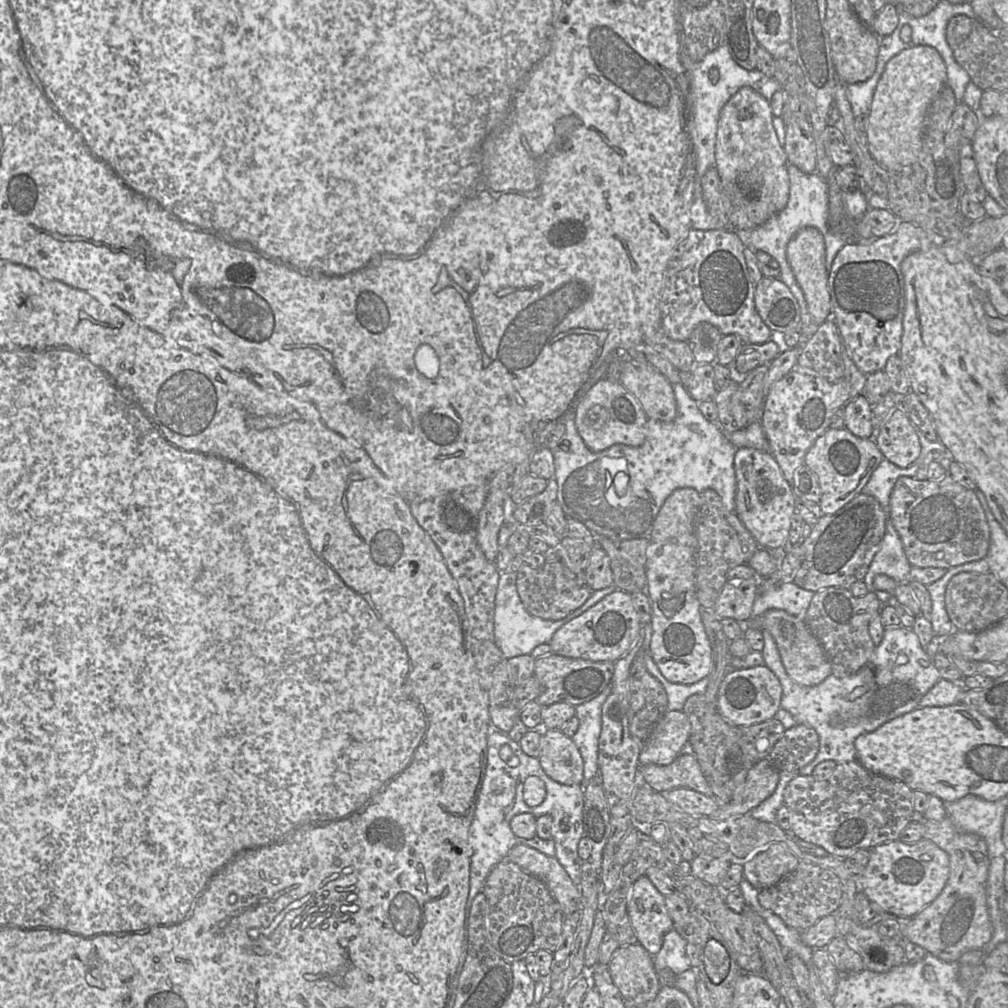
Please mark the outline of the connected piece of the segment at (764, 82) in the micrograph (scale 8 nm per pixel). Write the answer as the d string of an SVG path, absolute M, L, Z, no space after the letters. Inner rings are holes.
M722 45L706 54L703 59L693 65L689 71L690 113L686 128L689 129L689 140L694 151L696 169L696 187L694 204L691 208L691 228L698 230L726 229L708 211L702 199L701 179L715 164L715 145L720 112L727 101L741 88L751 87L768 101L781 88L773 77L767 77L758 70L747 71L732 58L728 48Z

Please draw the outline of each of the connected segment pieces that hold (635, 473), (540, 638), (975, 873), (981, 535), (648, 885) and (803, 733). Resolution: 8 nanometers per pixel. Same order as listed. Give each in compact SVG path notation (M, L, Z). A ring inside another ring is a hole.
M681 383L672 385L677 405L677 416L671 422L648 419L644 443L639 447L614 445L603 451L590 450L580 437L574 419L574 412L566 414L563 423L566 432L559 444L550 449L555 460L554 479L557 482L556 502L567 518L585 525L593 535L602 535L614 542L648 539L651 537L656 517L665 500L679 488L694 488L699 494L707 489L716 491L723 506L729 512L736 507L736 477L734 456L737 448L747 447L769 452L768 441L759 422L747 428L727 432L704 418L697 403Z
M502 572L495 596L494 641L507 659L520 655L531 655L533 649L538 645L548 644L554 633L566 623L566 617L552 621L530 615L519 598L516 578L516 572Z
M948 816L940 821L926 820L923 839L934 842L948 854L949 877L939 896L911 918L903 936L905 941L921 946L940 960L959 962L964 953L983 949L992 938L986 904L987 846L980 836L958 830Z
M947 473L940 480L899 477L890 497L889 517L912 567L959 566L986 557L990 528L974 491Z
M642 876L635 881L628 899L628 914L641 944L652 956L656 955L666 933L673 929L673 920L663 896L652 882Z
M797 723L786 729L774 745L769 759L779 771L797 771L814 760L819 750L816 731Z

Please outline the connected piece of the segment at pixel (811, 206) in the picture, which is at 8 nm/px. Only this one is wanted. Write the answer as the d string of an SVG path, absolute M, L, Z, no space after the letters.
M788 163L787 171L789 177L789 198L785 208L758 227L755 227L751 230L737 230L735 232L738 234L745 247L751 248L755 251L766 252L778 262L780 266L779 279L790 289L800 307L800 339L797 346L804 347L818 326L812 323L804 293L797 283L791 266L788 262L786 255L787 244L801 229L807 227L817 229L824 237L826 249L826 268L828 271L830 271L831 264L835 256L844 245L849 243L850 240L848 238L833 234L828 228L828 186L826 180L817 173L805 173L792 163Z

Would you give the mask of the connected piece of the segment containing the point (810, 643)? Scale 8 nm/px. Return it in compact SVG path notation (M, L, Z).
M768 610L759 617L751 617L745 627L767 630L774 638L782 663L792 680L803 686L816 686L832 675L830 662L816 637L800 620L783 610Z

